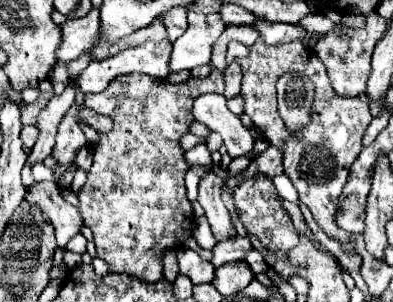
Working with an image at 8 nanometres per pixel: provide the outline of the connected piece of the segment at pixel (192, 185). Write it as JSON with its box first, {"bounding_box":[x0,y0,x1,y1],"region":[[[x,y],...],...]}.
{"bounding_box":[185,166,210,199],"region":[[[191,166],[185,175],[185,188],[188,199],[197,199],[199,182],[210,172],[209,166]]]}

